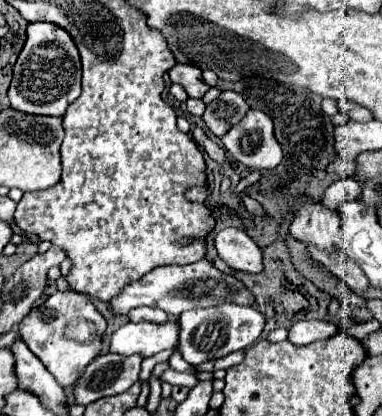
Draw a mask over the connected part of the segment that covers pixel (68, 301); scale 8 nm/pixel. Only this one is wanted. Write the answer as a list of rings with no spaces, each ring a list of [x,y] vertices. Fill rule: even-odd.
[[[55,291],[53,295],[49,295],[45,299],[43,305],[39,305],[39,307],[31,309],[31,313],[27,313],[27,317],[19,323],[19,335],[23,337],[23,341],[29,347],[29,351],[35,357],[41,359],[41,363],[55,377],[55,381],[61,387],[71,387],[79,379],[83,369],[99,355],[101,337],[105,333],[105,327],[107,327],[107,323],[103,319],[103,315],[93,307],[89,297],[85,297],[81,293],[75,293],[75,291]],[[71,319],[87,319],[87,321],[91,321],[95,325],[93,341],[79,343],[75,339],[63,337],[63,329],[67,327],[67,323]]]

